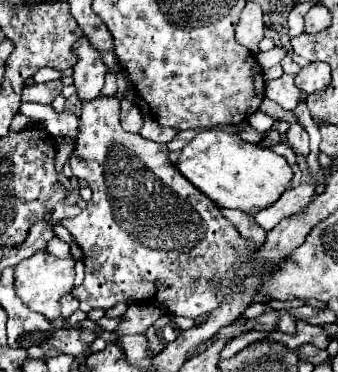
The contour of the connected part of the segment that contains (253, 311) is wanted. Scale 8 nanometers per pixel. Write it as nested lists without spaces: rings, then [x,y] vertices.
[[[254,302],[254,304],[250,304],[244,312],[242,312],[242,316],[244,318],[250,318],[250,320],[254,320],[254,318],[258,318],[258,316],[262,316],[262,314],[266,314],[266,312],[274,312],[268,304],[262,304],[262,302]]]

